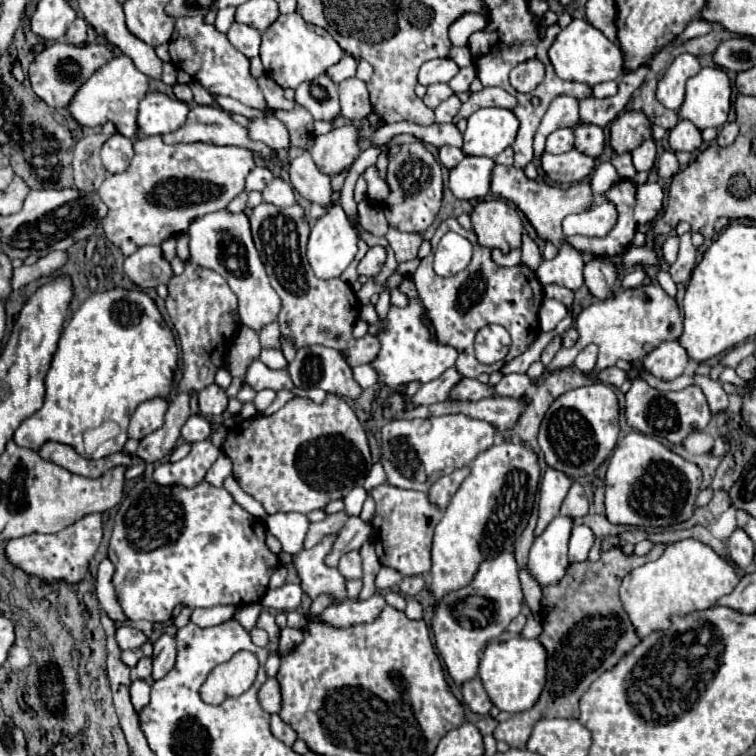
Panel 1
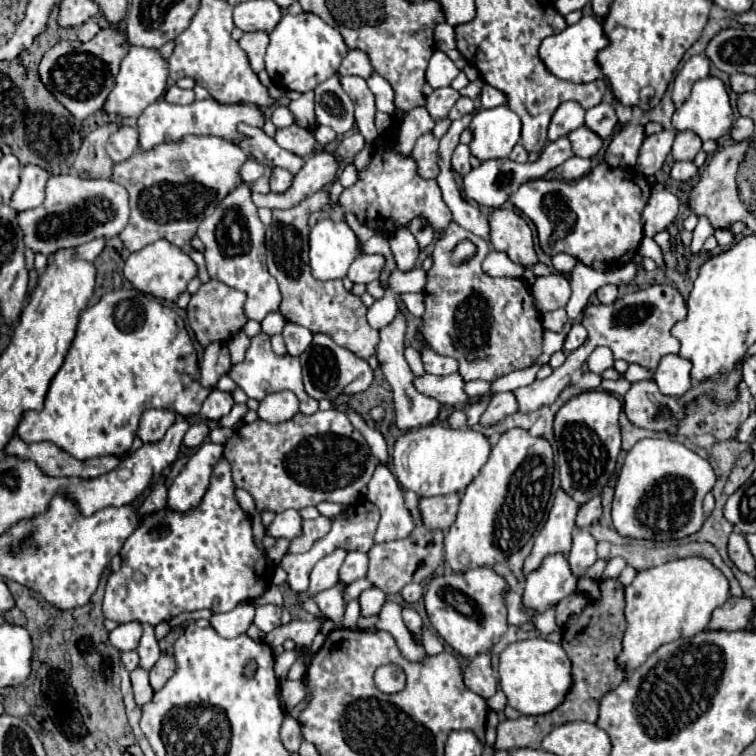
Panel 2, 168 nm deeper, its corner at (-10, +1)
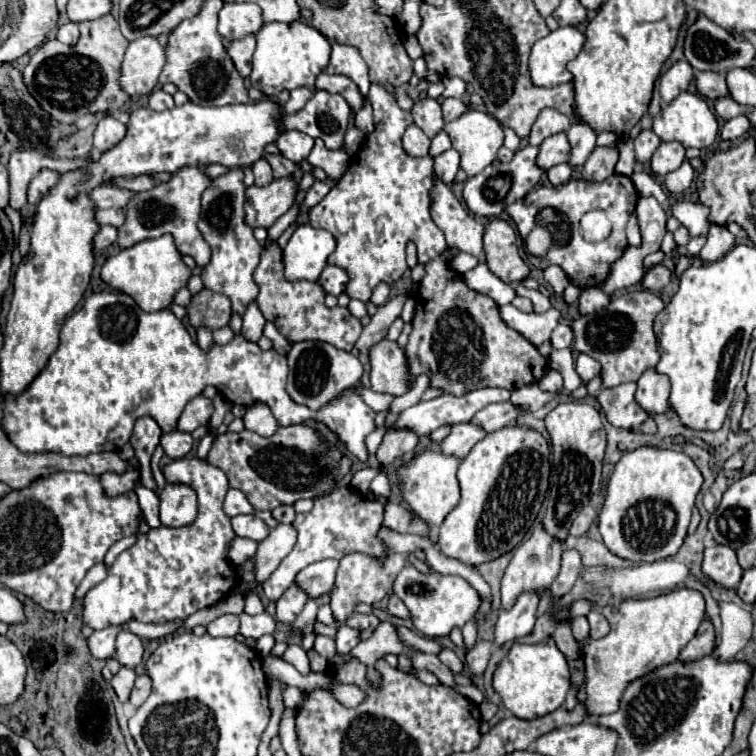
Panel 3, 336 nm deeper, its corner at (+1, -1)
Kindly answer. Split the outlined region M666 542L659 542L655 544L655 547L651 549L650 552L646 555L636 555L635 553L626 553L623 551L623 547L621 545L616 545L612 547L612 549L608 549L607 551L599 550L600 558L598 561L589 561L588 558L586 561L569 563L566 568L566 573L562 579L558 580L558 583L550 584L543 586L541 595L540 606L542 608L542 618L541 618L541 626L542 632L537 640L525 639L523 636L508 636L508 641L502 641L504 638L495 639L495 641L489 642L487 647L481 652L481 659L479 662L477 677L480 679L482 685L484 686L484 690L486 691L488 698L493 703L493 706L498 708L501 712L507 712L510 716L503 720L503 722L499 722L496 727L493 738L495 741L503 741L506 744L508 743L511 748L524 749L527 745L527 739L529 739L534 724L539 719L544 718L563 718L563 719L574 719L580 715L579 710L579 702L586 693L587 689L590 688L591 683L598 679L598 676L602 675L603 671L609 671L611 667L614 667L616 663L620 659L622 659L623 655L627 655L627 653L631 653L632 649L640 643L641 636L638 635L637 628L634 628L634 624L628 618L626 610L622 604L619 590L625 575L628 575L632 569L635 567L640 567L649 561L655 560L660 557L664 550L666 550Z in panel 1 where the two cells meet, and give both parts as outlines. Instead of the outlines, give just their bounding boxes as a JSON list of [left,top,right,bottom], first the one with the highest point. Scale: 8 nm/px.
[[493,542,666,749],[477,636,547,714]]

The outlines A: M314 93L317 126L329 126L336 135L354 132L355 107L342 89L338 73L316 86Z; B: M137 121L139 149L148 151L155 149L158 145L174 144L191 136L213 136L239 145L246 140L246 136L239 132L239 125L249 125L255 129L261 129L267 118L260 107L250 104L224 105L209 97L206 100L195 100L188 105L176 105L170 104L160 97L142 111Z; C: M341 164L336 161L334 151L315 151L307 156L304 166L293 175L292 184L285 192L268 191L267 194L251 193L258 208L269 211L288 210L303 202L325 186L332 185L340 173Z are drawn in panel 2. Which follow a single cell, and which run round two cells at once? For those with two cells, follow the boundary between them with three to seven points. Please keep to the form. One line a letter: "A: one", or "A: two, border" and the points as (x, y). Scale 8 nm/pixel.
A: one
B: one
C: one

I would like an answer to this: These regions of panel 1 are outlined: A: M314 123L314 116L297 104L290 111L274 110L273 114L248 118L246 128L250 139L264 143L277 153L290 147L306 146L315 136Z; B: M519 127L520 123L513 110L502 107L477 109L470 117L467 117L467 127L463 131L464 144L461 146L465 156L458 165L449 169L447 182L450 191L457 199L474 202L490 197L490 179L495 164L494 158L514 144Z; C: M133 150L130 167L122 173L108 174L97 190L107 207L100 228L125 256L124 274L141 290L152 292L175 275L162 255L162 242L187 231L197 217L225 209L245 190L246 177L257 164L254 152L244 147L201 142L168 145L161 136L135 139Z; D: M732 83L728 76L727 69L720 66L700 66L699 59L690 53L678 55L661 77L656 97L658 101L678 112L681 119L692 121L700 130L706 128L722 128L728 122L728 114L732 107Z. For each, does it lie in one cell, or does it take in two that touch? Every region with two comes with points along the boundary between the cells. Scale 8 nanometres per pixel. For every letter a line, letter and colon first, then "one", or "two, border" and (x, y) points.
A: two, border (273, 113), (287, 130), (291, 146)
B: two, border (465, 155), (482, 155), (493, 159)
C: two, border (159, 246), (156, 244), (145, 244), (125, 257)
D: two, border (702, 69), (685, 83), (684, 98), (678, 111)

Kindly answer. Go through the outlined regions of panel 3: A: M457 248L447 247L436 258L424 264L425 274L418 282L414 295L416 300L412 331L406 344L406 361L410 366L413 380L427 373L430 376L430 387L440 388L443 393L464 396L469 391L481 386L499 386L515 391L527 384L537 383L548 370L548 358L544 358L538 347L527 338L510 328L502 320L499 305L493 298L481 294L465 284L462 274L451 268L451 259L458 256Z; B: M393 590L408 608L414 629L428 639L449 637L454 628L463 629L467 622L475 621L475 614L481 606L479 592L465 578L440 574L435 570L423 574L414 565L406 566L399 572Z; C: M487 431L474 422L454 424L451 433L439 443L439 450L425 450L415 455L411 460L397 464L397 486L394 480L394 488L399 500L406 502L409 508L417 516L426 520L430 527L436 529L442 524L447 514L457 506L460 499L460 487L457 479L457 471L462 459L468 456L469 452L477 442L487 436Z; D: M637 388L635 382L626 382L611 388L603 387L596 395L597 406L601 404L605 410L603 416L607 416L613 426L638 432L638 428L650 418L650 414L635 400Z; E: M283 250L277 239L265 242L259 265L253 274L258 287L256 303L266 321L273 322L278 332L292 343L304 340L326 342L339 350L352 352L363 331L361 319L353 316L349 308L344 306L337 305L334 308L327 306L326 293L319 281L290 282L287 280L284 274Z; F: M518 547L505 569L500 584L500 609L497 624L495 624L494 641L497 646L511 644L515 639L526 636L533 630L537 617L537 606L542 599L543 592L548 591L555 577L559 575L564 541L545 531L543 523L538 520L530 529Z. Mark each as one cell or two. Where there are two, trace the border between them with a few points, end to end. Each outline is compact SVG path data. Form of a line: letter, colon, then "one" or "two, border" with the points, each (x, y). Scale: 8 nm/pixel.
A: one
B: one
C: two, border (440, 448), (446, 454), (455, 455), (461, 459)
D: one
E: one
F: two, border (542, 592), (537, 590), (523, 591), (510, 607), (502, 609)

